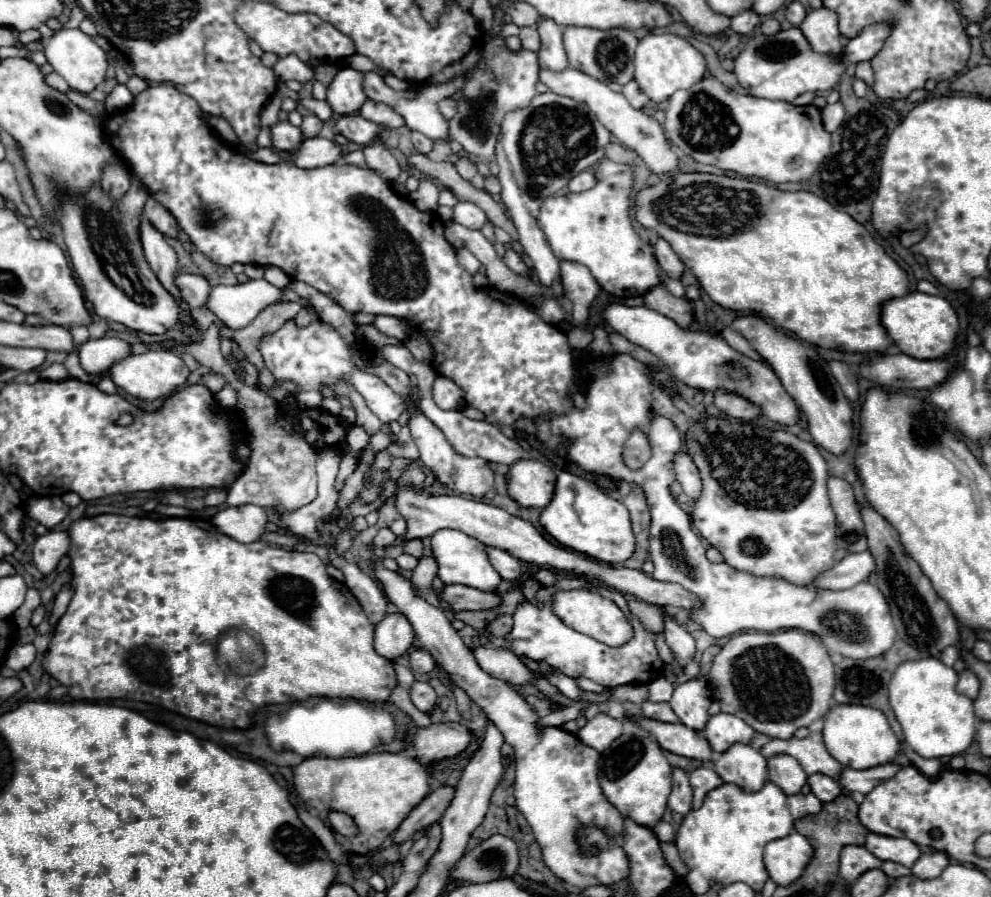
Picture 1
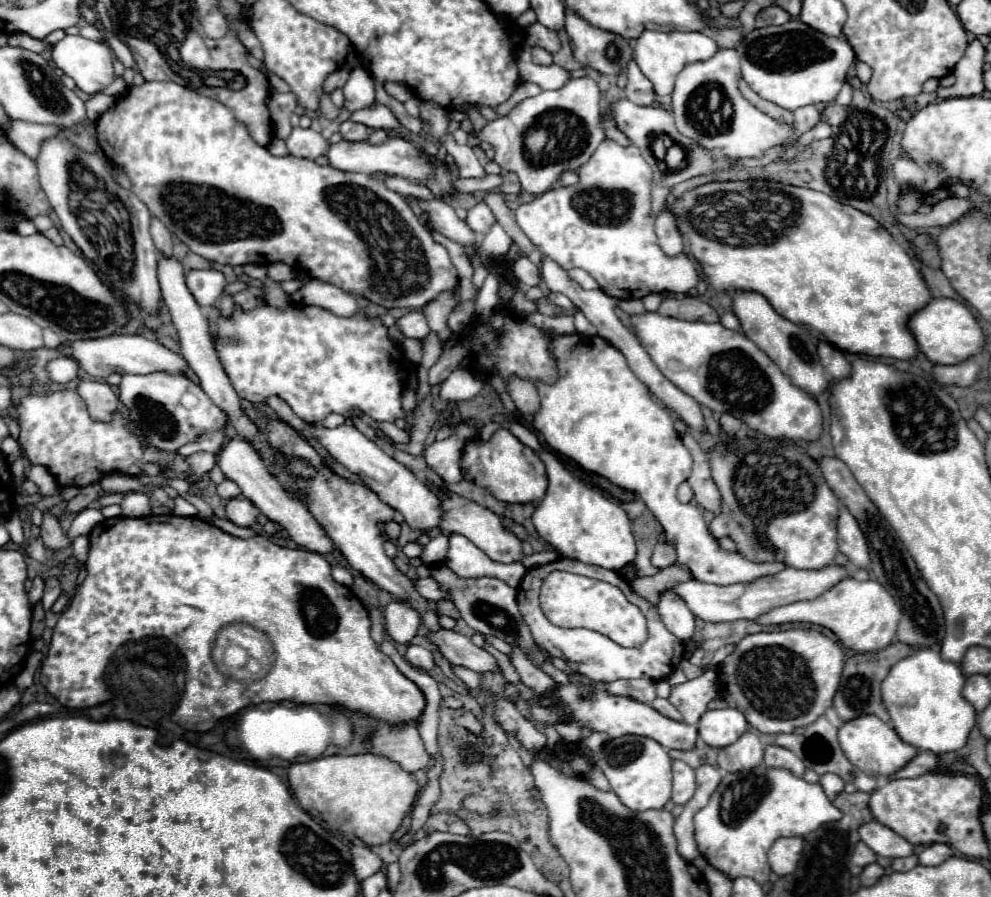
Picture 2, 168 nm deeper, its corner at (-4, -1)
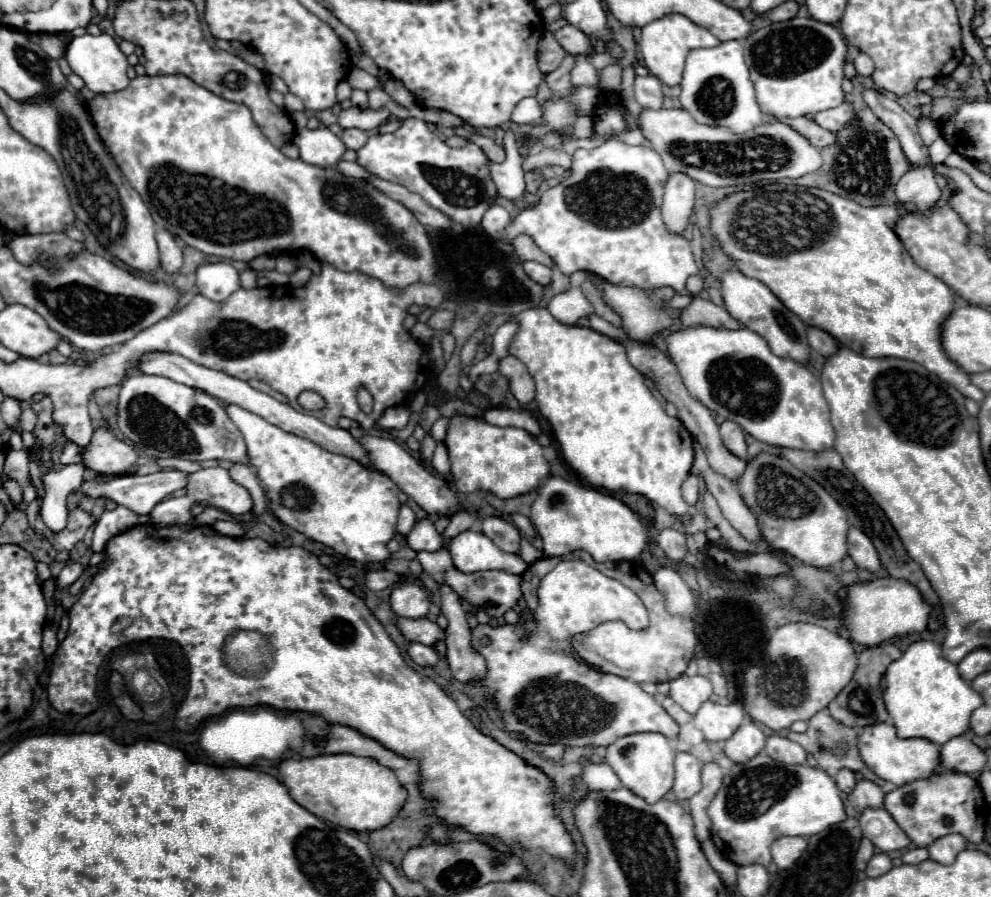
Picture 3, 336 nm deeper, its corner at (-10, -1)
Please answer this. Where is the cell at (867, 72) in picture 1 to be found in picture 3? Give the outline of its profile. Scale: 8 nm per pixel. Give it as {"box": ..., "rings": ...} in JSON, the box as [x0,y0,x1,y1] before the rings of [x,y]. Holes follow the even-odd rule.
{"box":[854,52,874,76],"rings":[[[860,52],[860,54],[856,56],[854,66],[856,66],[856,72],[858,72],[860,76],[870,76],[870,74],[874,72],[874,62],[872,62],[872,60],[868,58],[868,54],[864,54],[864,52]]]}

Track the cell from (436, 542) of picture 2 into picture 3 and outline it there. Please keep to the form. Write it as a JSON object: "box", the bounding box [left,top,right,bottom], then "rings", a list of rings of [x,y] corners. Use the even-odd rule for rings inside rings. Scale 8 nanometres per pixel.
{"box":[444,510,476,542],"rings":[[[462,510],[462,512],[458,512],[458,514],[454,514],[452,518],[450,518],[450,524],[448,524],[448,528],[444,530],[444,540],[446,542],[450,542],[454,536],[458,536],[460,532],[464,532],[464,530],[470,530],[474,524],[476,524],[476,514],[472,514],[472,512],[466,512],[466,510]]]}

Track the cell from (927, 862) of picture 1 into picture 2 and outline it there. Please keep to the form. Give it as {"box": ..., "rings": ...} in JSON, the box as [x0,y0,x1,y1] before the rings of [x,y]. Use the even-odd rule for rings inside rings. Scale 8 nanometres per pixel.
{"box":[918,844,954,866],"rings":[[[930,844],[928,848],[924,848],[920,854],[918,854],[918,858],[920,858],[920,864],[922,866],[938,866],[938,864],[942,864],[946,858],[950,858],[950,856],[954,856],[954,850],[950,848],[950,846],[946,846],[946,844]]]}

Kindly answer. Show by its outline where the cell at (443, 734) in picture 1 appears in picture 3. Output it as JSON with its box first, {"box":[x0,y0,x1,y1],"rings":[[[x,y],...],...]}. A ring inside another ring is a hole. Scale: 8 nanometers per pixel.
{"box":[324,724,410,770],"rings":[[[332,724],[332,732],[326,738],[324,750],[328,754],[346,752],[346,754],[356,754],[356,756],[368,756],[368,758],[374,758],[382,766],[388,766],[392,770],[410,766],[410,760],[408,758],[404,758],[404,756],[388,750],[378,740],[368,738],[368,736],[360,734],[358,730],[348,728],[348,726],[342,726],[342,724]]]}

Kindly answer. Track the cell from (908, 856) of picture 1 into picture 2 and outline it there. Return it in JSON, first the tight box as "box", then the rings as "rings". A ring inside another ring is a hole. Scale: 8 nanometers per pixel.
{"box":[858,820,914,858],"rings":[[[870,820],[858,828],[860,838],[864,844],[868,844],[876,854],[884,858],[904,858],[914,854],[912,844],[906,842],[902,836],[894,834],[888,826],[882,826],[876,820]]]}

